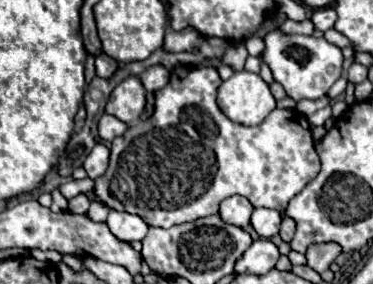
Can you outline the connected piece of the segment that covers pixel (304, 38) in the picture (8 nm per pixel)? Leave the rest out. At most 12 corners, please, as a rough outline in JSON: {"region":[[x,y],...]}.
{"region":[[262,37],[262,61],[288,97],[320,99],[342,77],[324,37]]}

